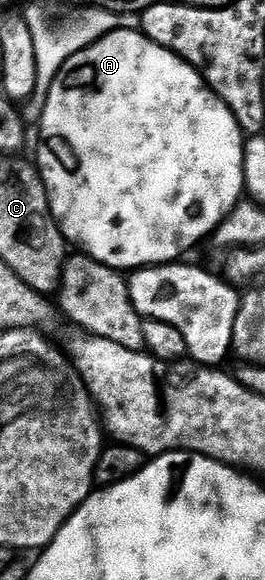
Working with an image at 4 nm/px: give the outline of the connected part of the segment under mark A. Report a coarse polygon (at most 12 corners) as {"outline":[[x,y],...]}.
{"outline":[[138,29],[69,56],[37,169],[120,272],[244,197],[245,135]]}

